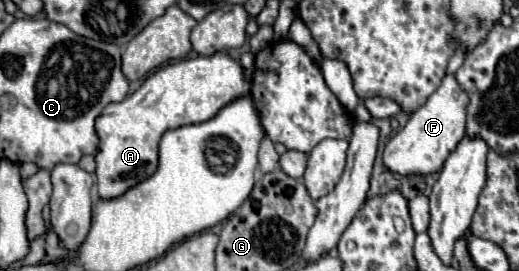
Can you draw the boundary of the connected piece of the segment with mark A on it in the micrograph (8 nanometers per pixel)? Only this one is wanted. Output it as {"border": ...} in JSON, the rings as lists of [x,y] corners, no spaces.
{"border":[[[218,51],[212,57],[192,57],[192,59],[182,59],[176,63],[170,63],[156,73],[152,73],[138,91],[128,95],[120,103],[110,103],[104,107],[100,117],[96,119],[96,131],[100,137],[100,147],[96,155],[96,183],[98,183],[98,195],[102,199],[112,199],[134,187],[136,183],[144,181],[150,177],[156,167],[158,167],[158,147],[160,137],[168,129],[178,129],[184,125],[194,125],[194,123],[204,123],[212,119],[222,107],[228,103],[236,101],[238,97],[248,97],[250,95],[250,79],[244,75],[242,65],[232,59],[228,53]]]}

